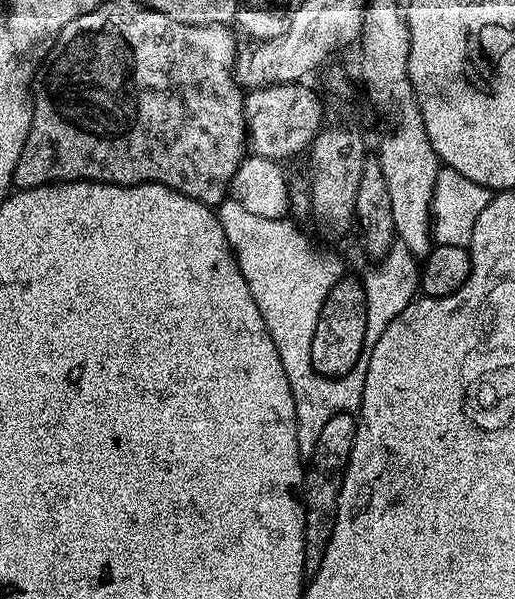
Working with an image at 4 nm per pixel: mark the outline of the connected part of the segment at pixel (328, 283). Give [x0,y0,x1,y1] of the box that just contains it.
[216,197,365,456]

